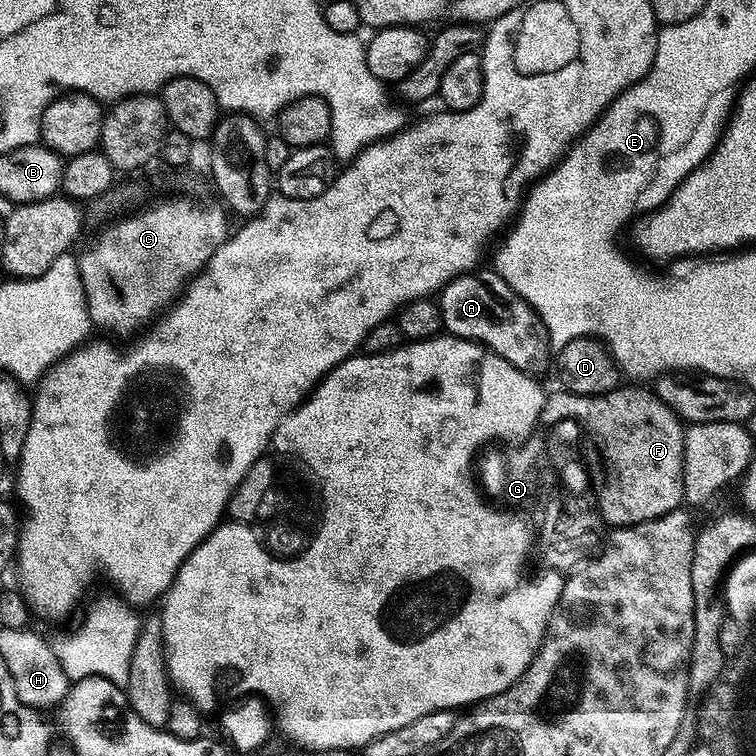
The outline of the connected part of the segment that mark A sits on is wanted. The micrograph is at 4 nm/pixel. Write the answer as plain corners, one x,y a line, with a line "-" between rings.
494,270
480,271
465,272
464,275
454,278
448,285
440,289
438,303
444,319
444,328
451,335
483,344
494,354
506,358
506,362
510,362
510,366
518,366
518,370
529,374
540,374
540,371
547,366
548,359
551,356
553,359
554,356
554,349
548,342
548,331
540,321
540,315
517,292
510,290
510,286

